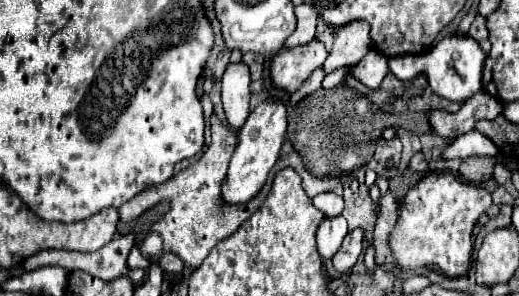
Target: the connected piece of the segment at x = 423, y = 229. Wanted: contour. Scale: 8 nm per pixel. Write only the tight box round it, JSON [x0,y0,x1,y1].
[389,172,491,276]

